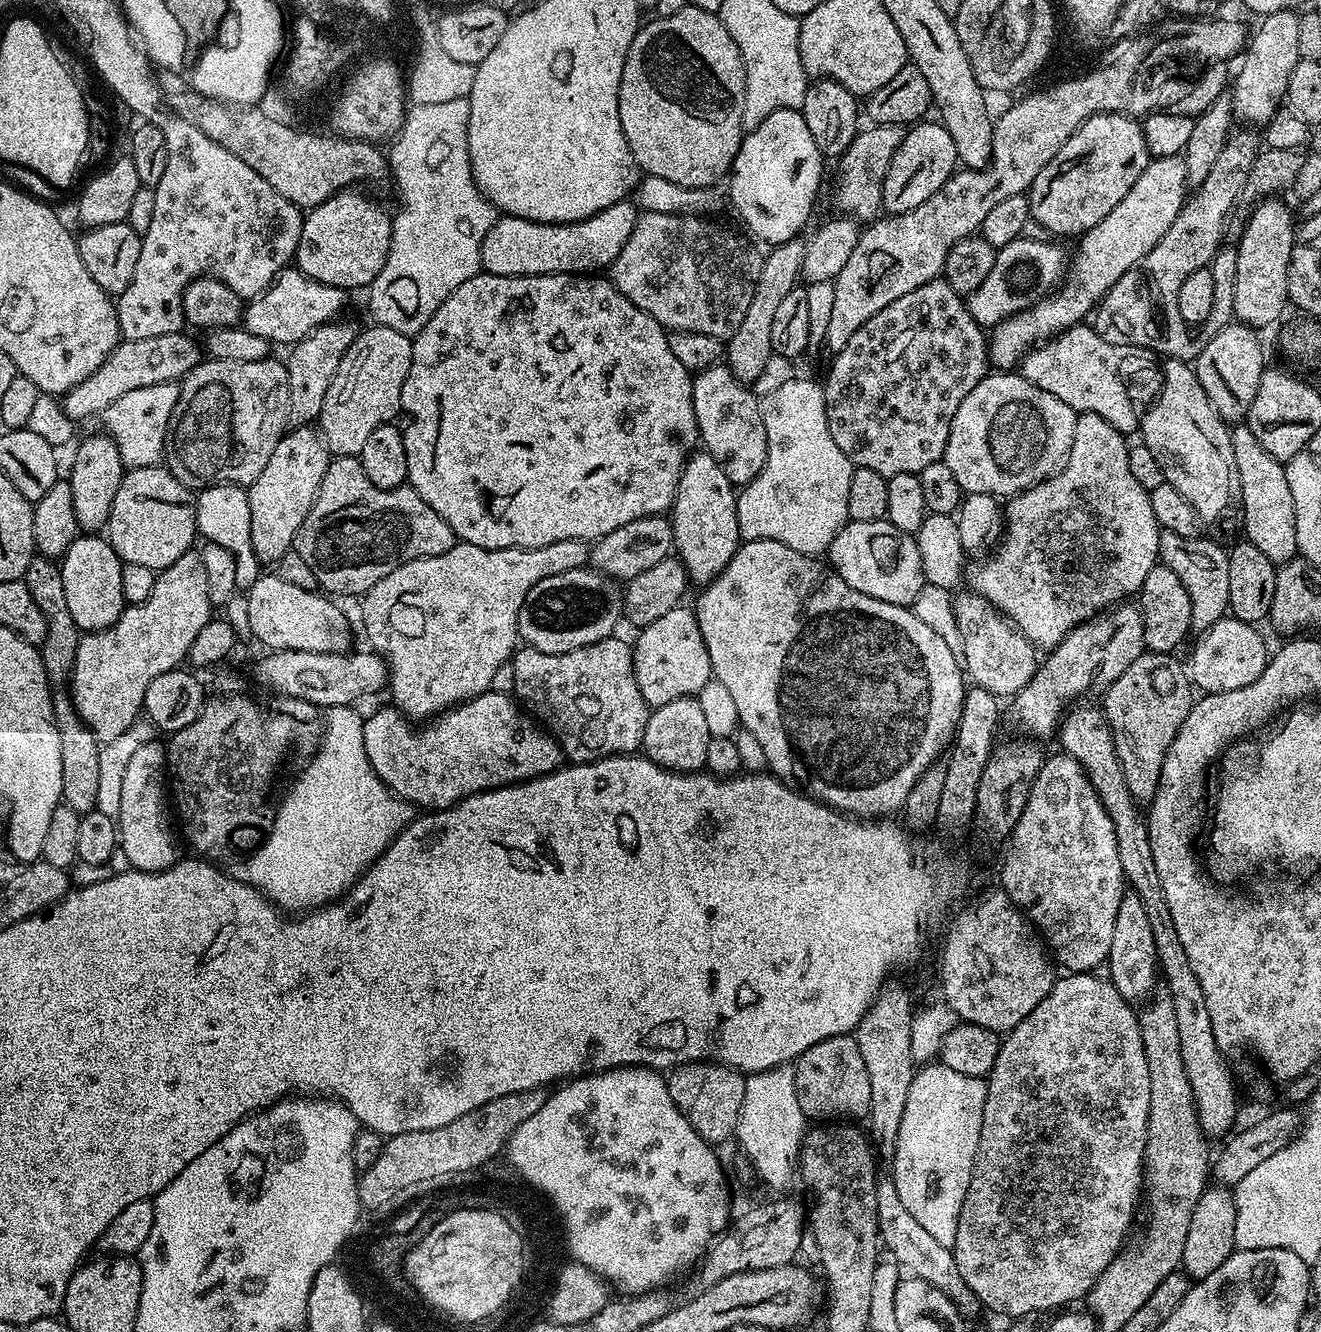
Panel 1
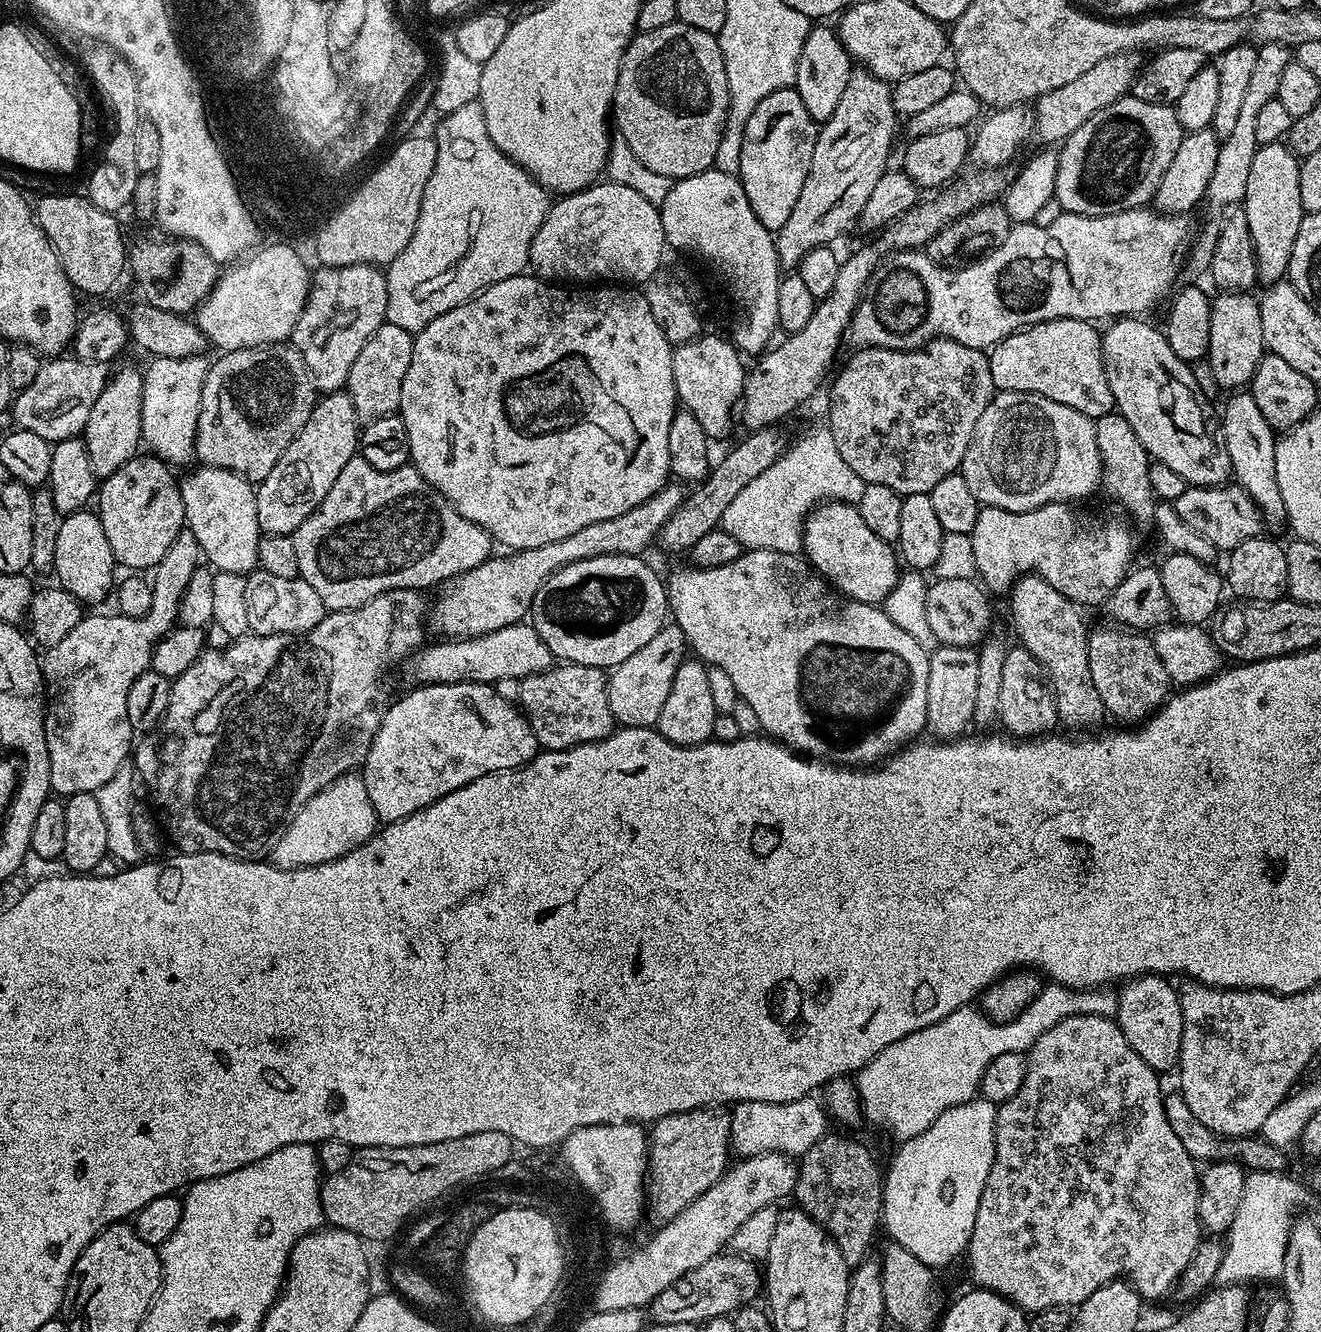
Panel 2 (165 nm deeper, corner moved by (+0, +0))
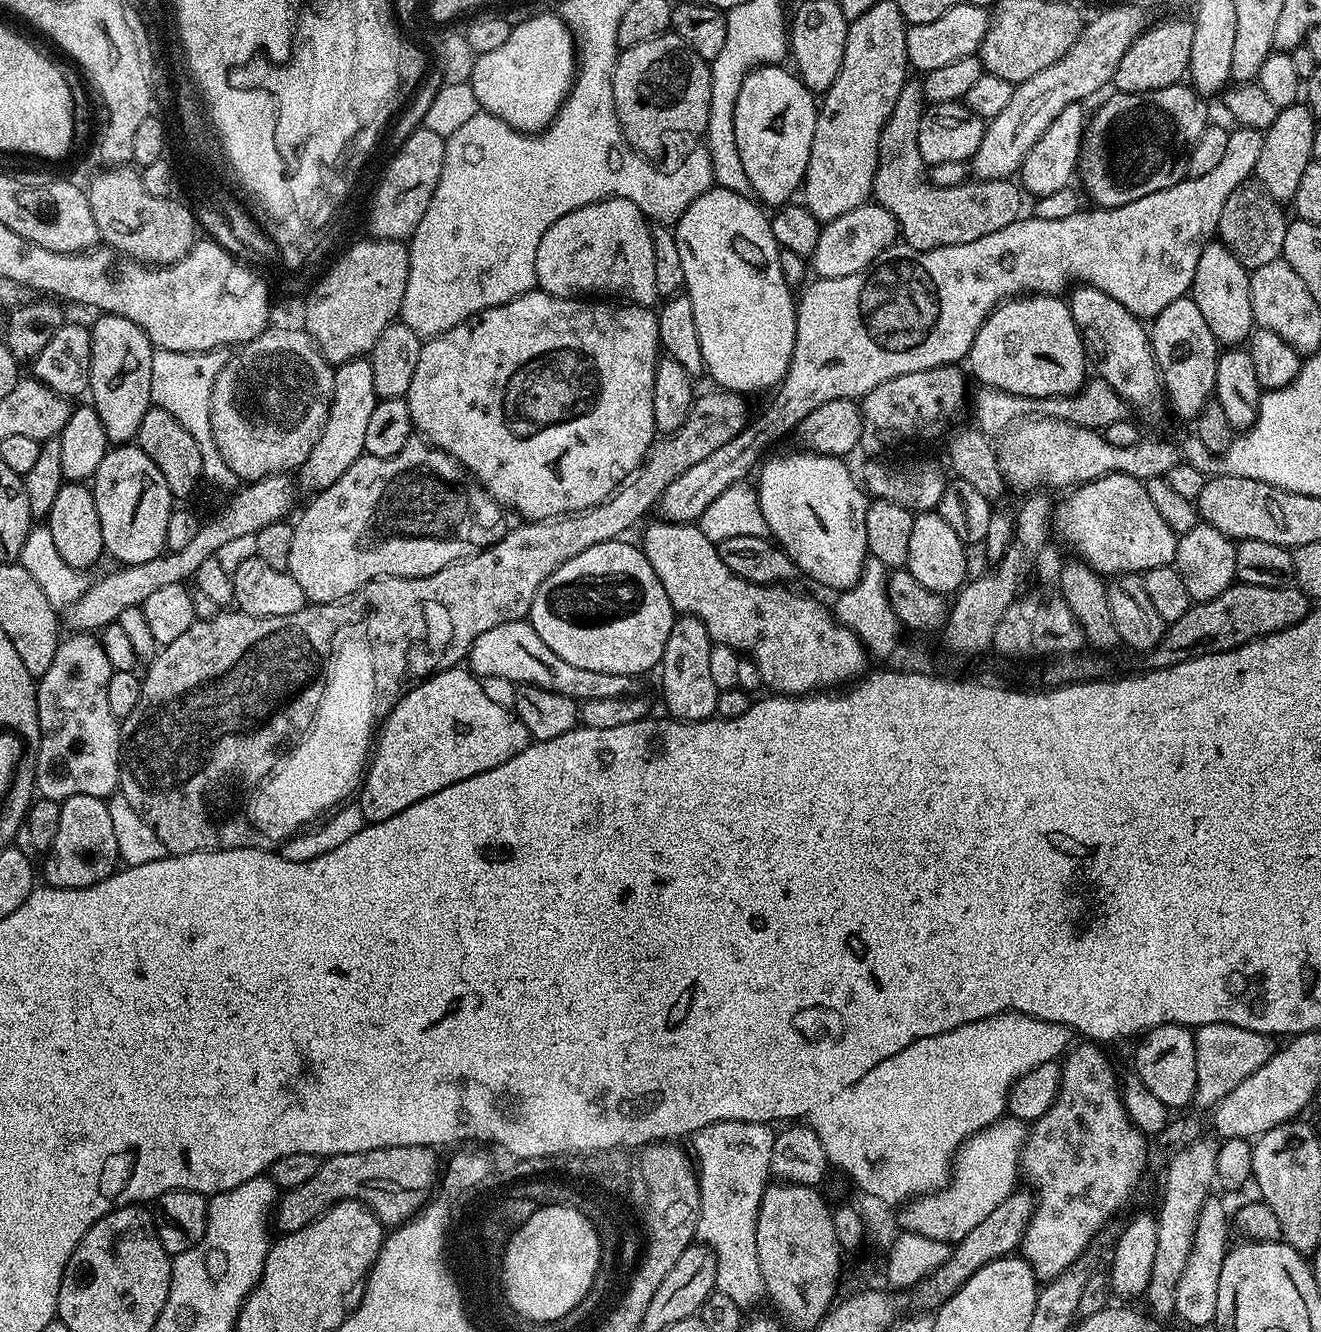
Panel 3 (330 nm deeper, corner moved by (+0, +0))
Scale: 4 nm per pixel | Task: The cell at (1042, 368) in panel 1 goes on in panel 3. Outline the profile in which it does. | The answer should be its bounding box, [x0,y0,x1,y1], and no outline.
[966,294,1086,399]

